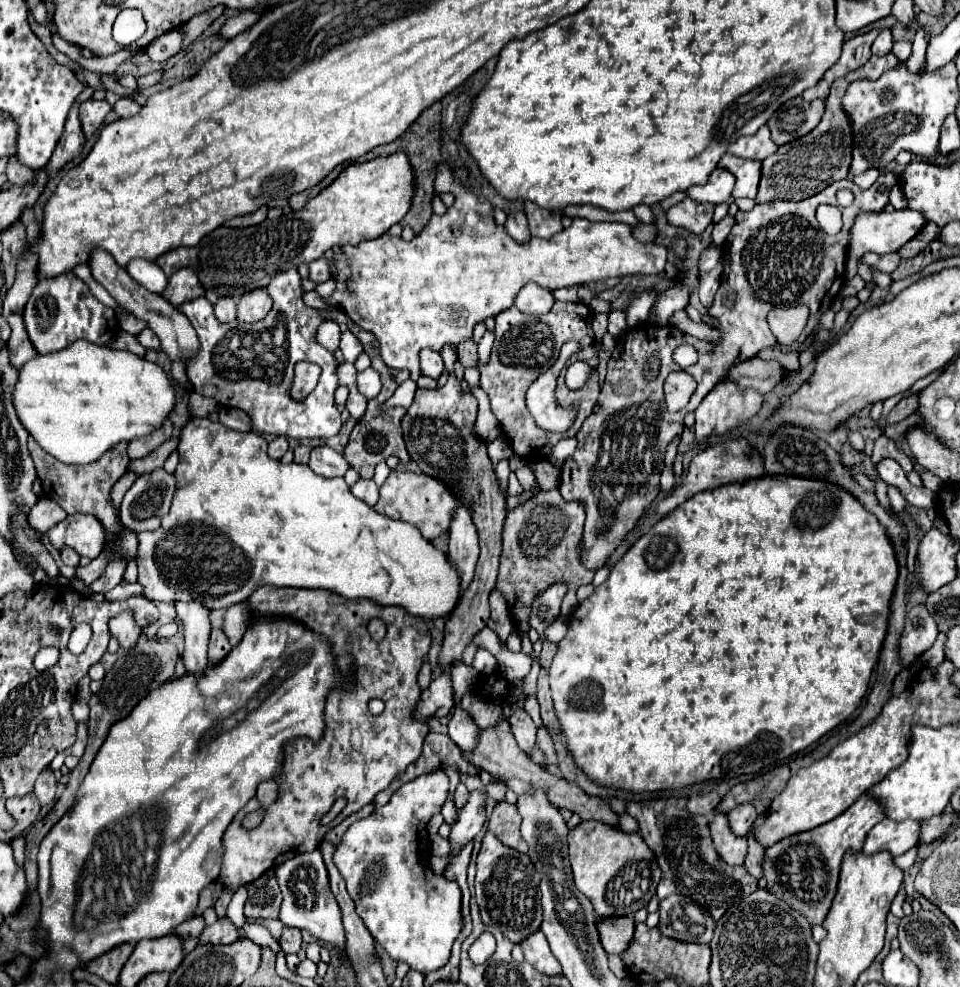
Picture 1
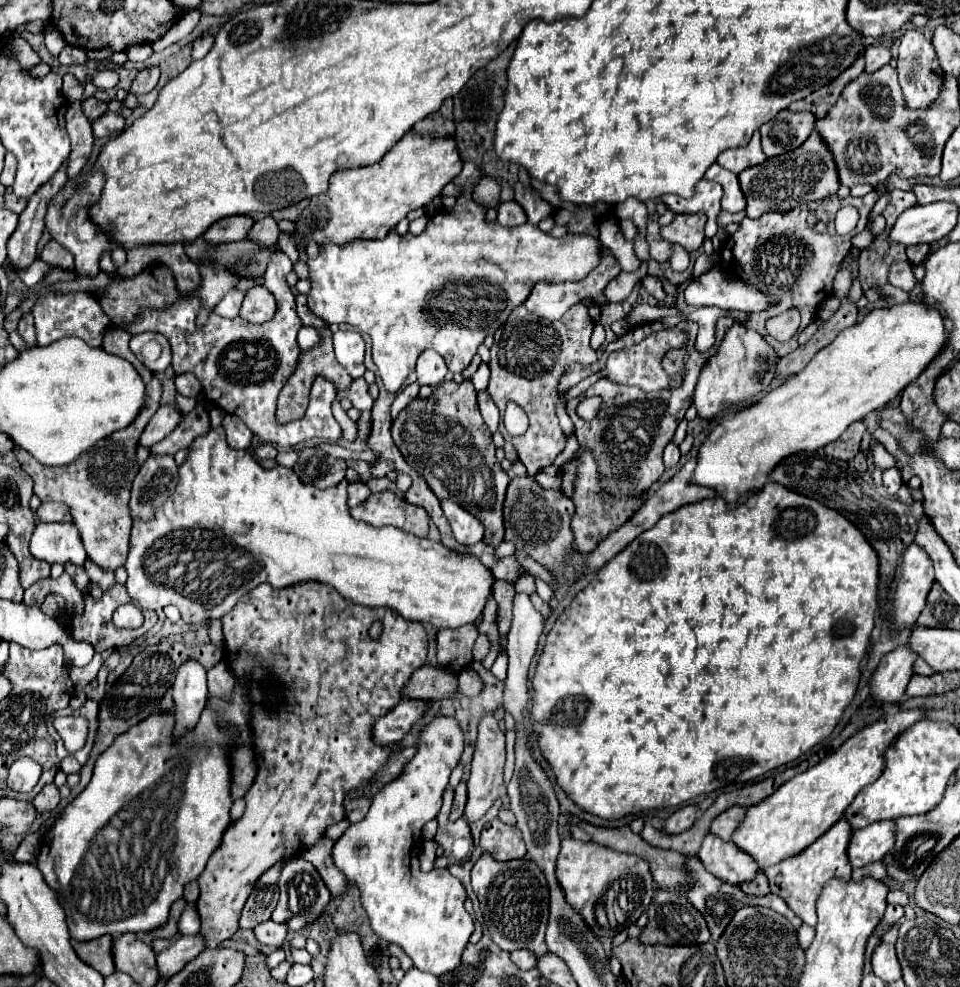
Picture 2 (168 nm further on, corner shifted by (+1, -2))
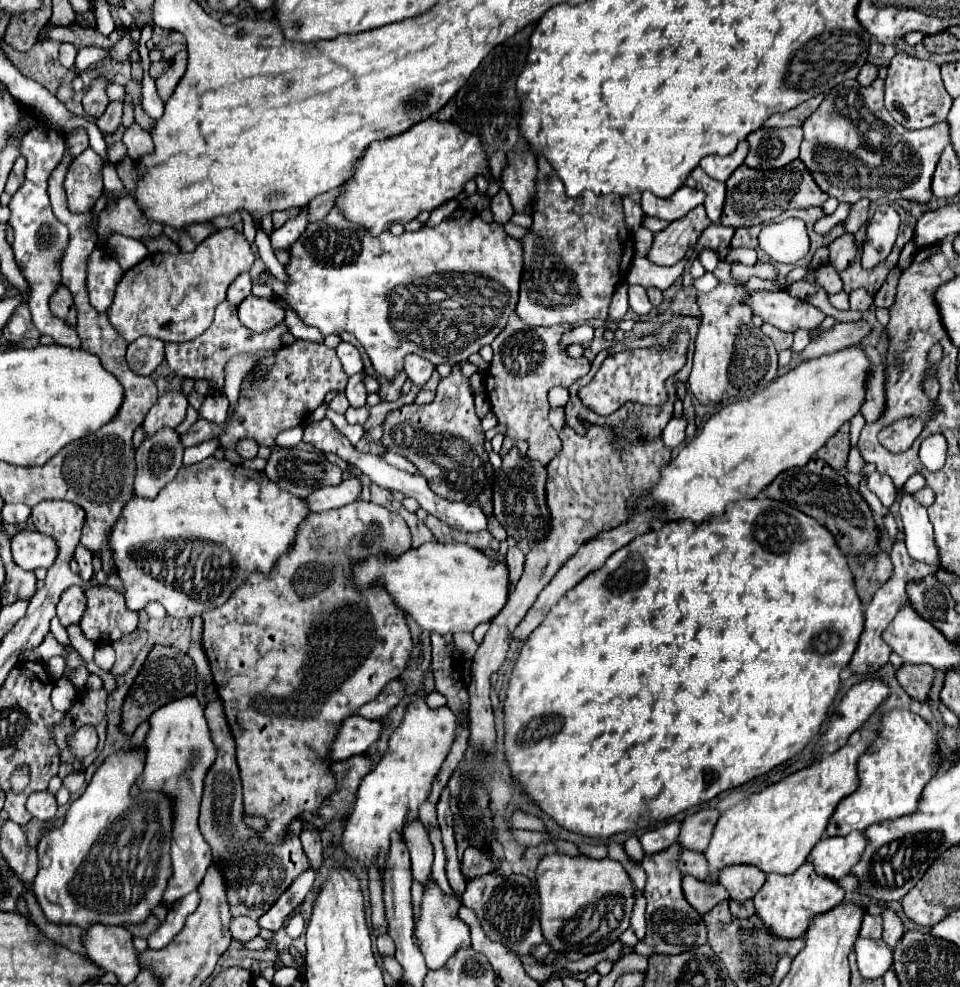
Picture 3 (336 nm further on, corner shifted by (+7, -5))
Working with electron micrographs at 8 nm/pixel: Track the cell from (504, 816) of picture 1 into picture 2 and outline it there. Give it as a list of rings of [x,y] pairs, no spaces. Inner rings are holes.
[[[492,819],[484,825],[480,837],[482,851],[490,853],[498,861],[506,859],[522,859],[526,853],[524,841],[520,839],[516,827],[502,823],[500,819]]]

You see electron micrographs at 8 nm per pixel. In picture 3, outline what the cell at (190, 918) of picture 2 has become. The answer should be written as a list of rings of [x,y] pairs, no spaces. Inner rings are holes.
[[[190,892],[188,896],[184,896],[182,900],[174,902],[174,906],[170,906],[166,922],[148,936],[148,948],[164,948],[184,926],[188,914],[192,914],[200,904],[200,894],[198,892]]]

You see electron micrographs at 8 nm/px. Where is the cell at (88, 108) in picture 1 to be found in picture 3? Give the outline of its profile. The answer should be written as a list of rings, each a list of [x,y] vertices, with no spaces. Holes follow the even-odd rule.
[[[100,78],[92,80],[90,88],[86,90],[86,94],[82,98],[82,106],[84,106],[84,110],[86,110],[88,116],[98,118],[98,116],[104,114],[108,102],[110,102],[108,96],[106,96],[106,88],[108,88],[106,80],[100,80]]]

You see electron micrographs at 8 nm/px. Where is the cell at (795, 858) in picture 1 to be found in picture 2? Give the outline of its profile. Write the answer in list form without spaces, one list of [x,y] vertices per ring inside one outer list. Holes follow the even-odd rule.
[[[842,817],[824,835],[820,835],[810,847],[806,847],[798,855],[792,855],[792,857],[780,861],[778,865],[764,869],[764,873],[770,881],[770,893],[782,897],[788,903],[788,907],[798,917],[802,917],[804,923],[814,927],[816,901],[818,901],[826,881],[832,877],[850,877],[850,873],[852,873],[852,865],[848,859],[850,839],[852,839],[852,827],[850,827],[848,819]]]

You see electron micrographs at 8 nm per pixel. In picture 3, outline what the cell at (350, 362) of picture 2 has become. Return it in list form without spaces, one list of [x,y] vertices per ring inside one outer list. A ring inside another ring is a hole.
[[[340,342],[338,348],[336,348],[336,354],[342,362],[342,368],[348,376],[354,376],[354,374],[360,374],[362,372],[362,358],[360,358],[360,352],[356,346],[348,344],[348,342]]]

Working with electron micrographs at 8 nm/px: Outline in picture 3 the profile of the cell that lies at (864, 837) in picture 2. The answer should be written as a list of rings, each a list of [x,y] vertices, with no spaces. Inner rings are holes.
[[[852,832],[850,836],[824,836],[810,852],[808,860],[818,876],[838,880],[850,872],[858,856],[866,848],[864,832]]]

